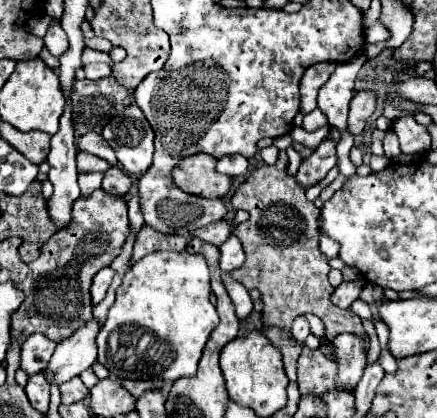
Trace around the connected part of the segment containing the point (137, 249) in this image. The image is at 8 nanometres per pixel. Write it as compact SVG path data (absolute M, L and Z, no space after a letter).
M142 226L136 242L134 242L134 252L132 260L138 262L146 254L158 252L158 250L172 250L172 252L182 252L186 248L188 240L184 236L172 236L172 234L160 234L158 230L150 226Z

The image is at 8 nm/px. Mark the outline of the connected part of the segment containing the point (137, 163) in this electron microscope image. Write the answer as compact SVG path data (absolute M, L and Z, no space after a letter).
M130 104L118 112L104 126L102 138L112 146L126 172L140 176L152 164L154 130L136 104Z

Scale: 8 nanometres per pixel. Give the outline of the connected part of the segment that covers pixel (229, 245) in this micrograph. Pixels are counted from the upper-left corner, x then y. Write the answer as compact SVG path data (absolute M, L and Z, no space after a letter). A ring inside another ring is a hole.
M236 236L228 238L224 246L218 246L218 250L220 250L220 270L222 272L232 272L244 264L244 250Z

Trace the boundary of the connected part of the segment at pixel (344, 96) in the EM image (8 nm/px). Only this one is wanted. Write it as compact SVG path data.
M358 56L352 62L338 64L330 80L318 92L318 108L326 114L330 126L338 128L344 138L348 138L346 118L348 118L350 100L354 96L354 80L364 62L366 56Z

